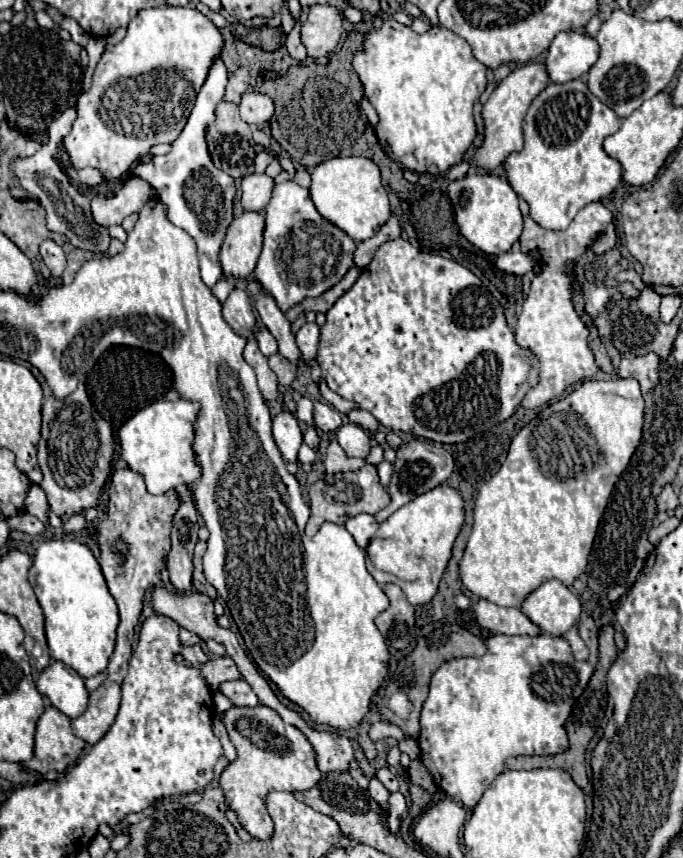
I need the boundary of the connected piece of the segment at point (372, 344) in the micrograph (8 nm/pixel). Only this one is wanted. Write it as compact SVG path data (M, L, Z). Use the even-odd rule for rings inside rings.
M404 238L390 240L390 242L382 244L374 256L374 260L362 270L356 284L344 296L340 296L338 302L328 310L326 324L322 326L320 348L318 348L316 360L322 368L322 376L324 376L326 384L330 386L330 390L334 390L336 394L340 394L346 400L356 402L362 410L368 410L384 428L388 428L392 432L412 432L420 438L428 438L428 440L442 442L442 444L466 442L474 434L488 432L496 424L508 420L518 406L518 402L514 402L516 392L528 380L528 376L534 368L532 352L528 352L516 344L514 332L506 322L504 308L490 294L490 290L482 284L482 280L478 276L474 276L468 268L464 268L462 264L454 262L452 258L444 257L438 252L422 251L420 248L412 246Z

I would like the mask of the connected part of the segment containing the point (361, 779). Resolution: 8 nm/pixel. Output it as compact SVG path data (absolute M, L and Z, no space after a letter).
M354 758L350 764L348 764L348 772L350 772L350 776L362 786L362 788L366 788L368 786L368 778L364 776L364 772L362 772L362 768L360 768L360 762Z

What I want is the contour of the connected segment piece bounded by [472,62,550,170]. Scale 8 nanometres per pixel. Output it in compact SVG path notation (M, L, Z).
M544 62L522 64L522 66L514 68L504 80L498 82L498 86L494 88L494 92L490 94L488 102L482 108L482 116L484 116L484 124L486 124L486 138L484 138L484 144L478 148L478 152L472 158L474 166L484 168L484 170L494 170L504 162L504 158L510 152L520 150L524 146L524 138L522 138L524 114L530 108L532 100L548 86L548 82L550 80L548 80Z

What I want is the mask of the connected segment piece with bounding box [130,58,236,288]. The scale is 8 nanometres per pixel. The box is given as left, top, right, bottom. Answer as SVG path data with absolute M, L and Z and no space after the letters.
M216 58L216 64L212 64L212 72L208 74L208 80L198 92L196 104L192 108L192 114L184 130L170 144L172 150L164 156L152 156L148 162L138 162L130 170L134 176L140 176L156 190L158 200L166 206L166 218L174 226L186 230L194 238L198 246L202 280L208 288L212 288L218 280L226 278L220 266L218 254L220 254L226 228L232 222L232 202L236 196L234 180L228 176L227 172L214 166L208 154L208 144L206 144L206 128L216 118L214 110L218 102L224 98L224 88L226 88L226 68L222 60Z

